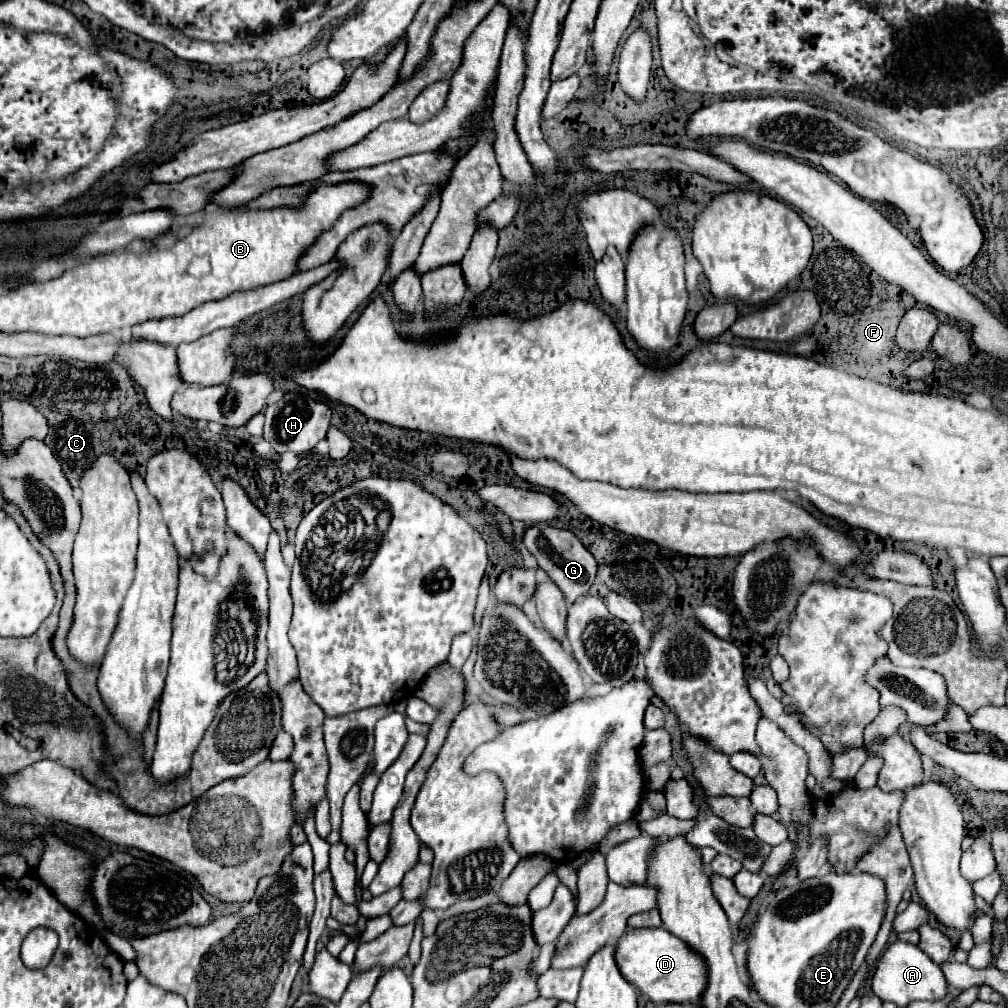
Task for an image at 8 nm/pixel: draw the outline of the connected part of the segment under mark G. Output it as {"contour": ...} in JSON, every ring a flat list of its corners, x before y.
{"contour":[[526,528,522,536,528,552,538,560,538,566,550,576,550,580,564,592,568,602,574,602,578,596,586,594,596,578,596,560,584,548,584,544,570,530,560,528]]}

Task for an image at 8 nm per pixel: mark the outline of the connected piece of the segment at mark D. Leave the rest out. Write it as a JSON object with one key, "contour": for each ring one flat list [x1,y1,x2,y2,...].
{"contour":[[628,928,616,940,616,964,624,978,646,994,654,1004,700,1002,706,988,706,966,702,956,692,952,680,938,664,928]]}

